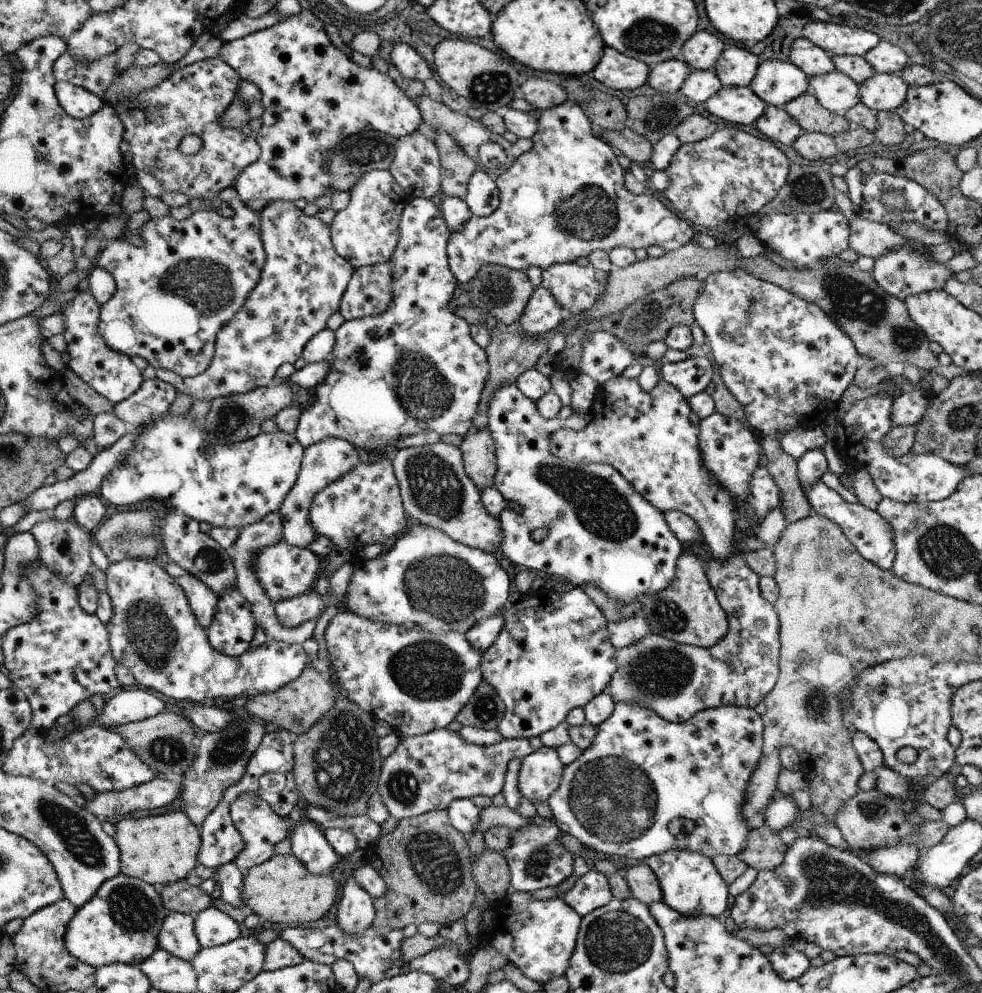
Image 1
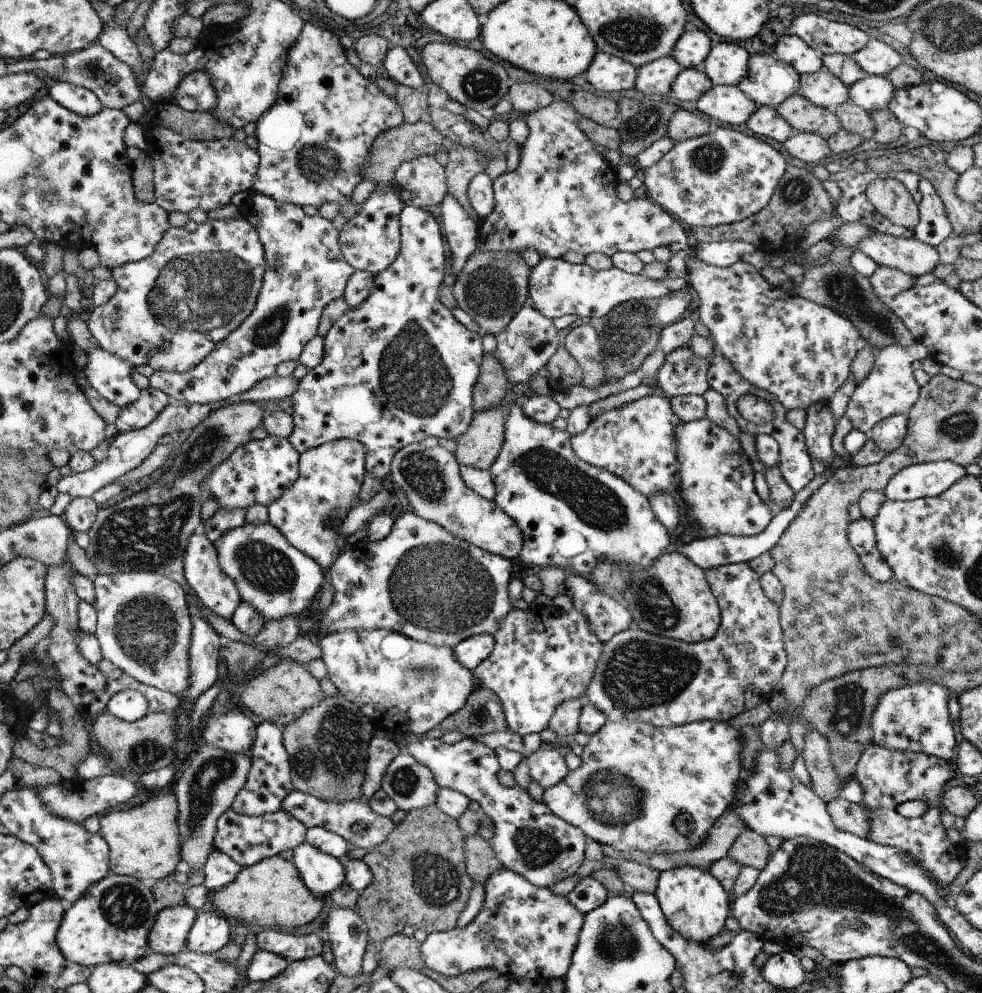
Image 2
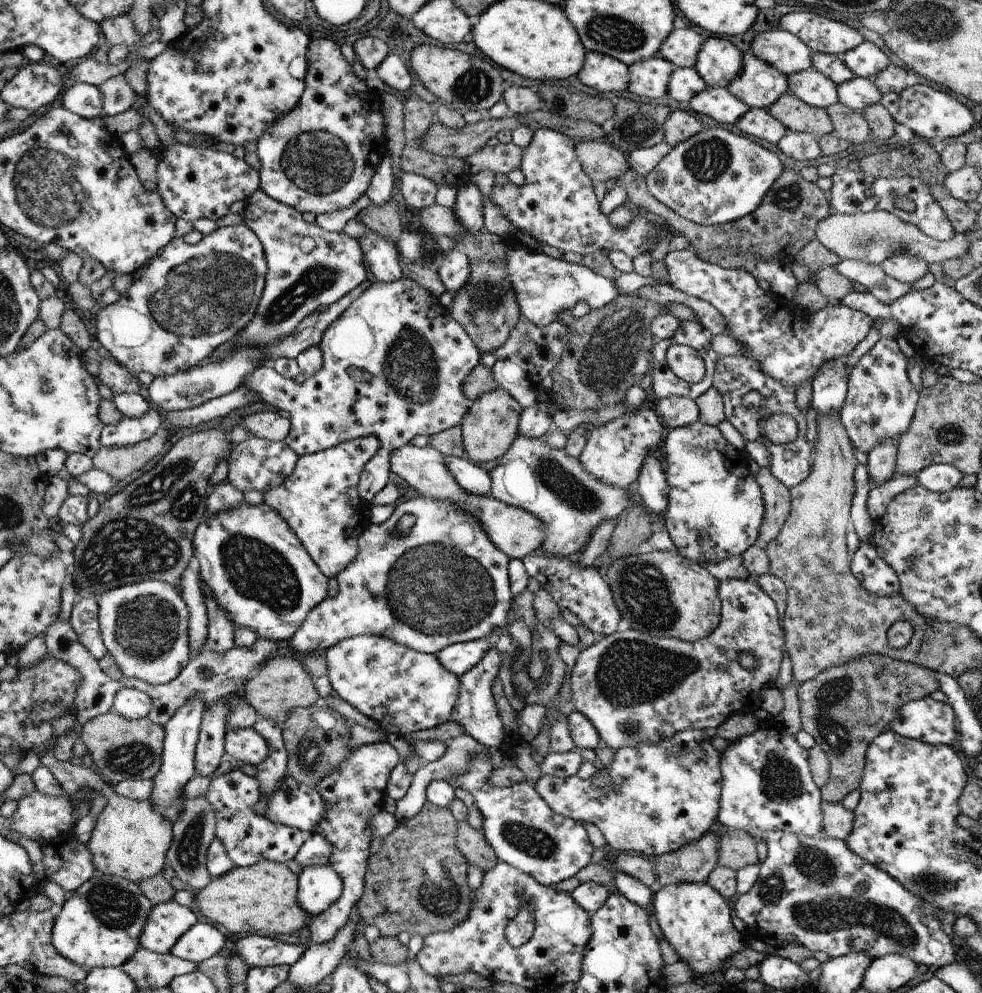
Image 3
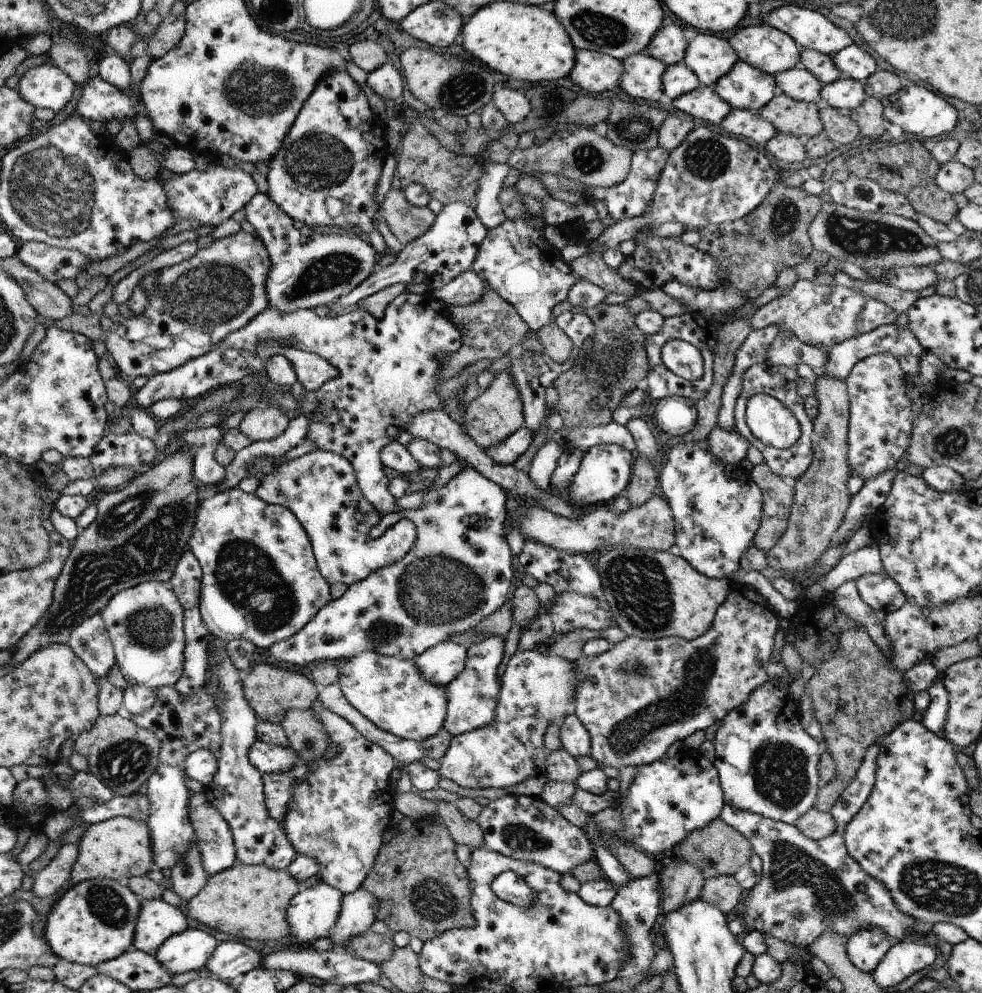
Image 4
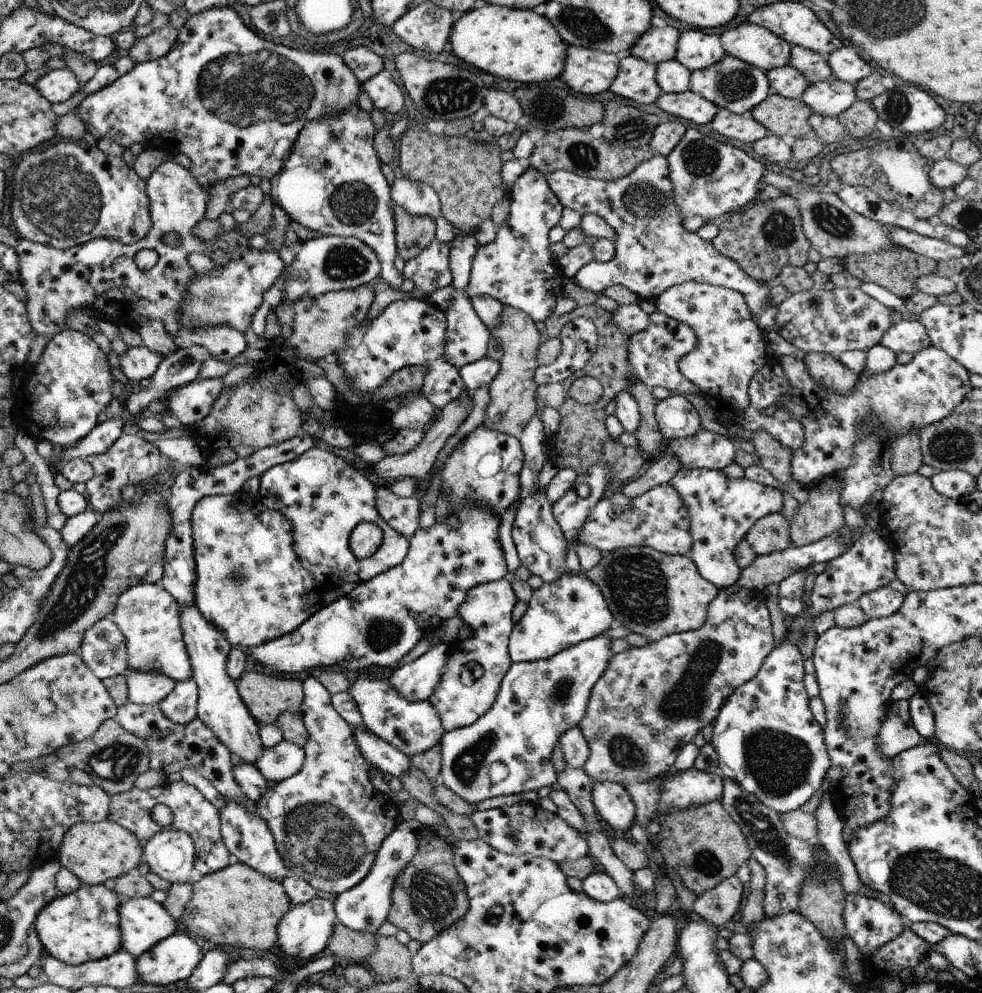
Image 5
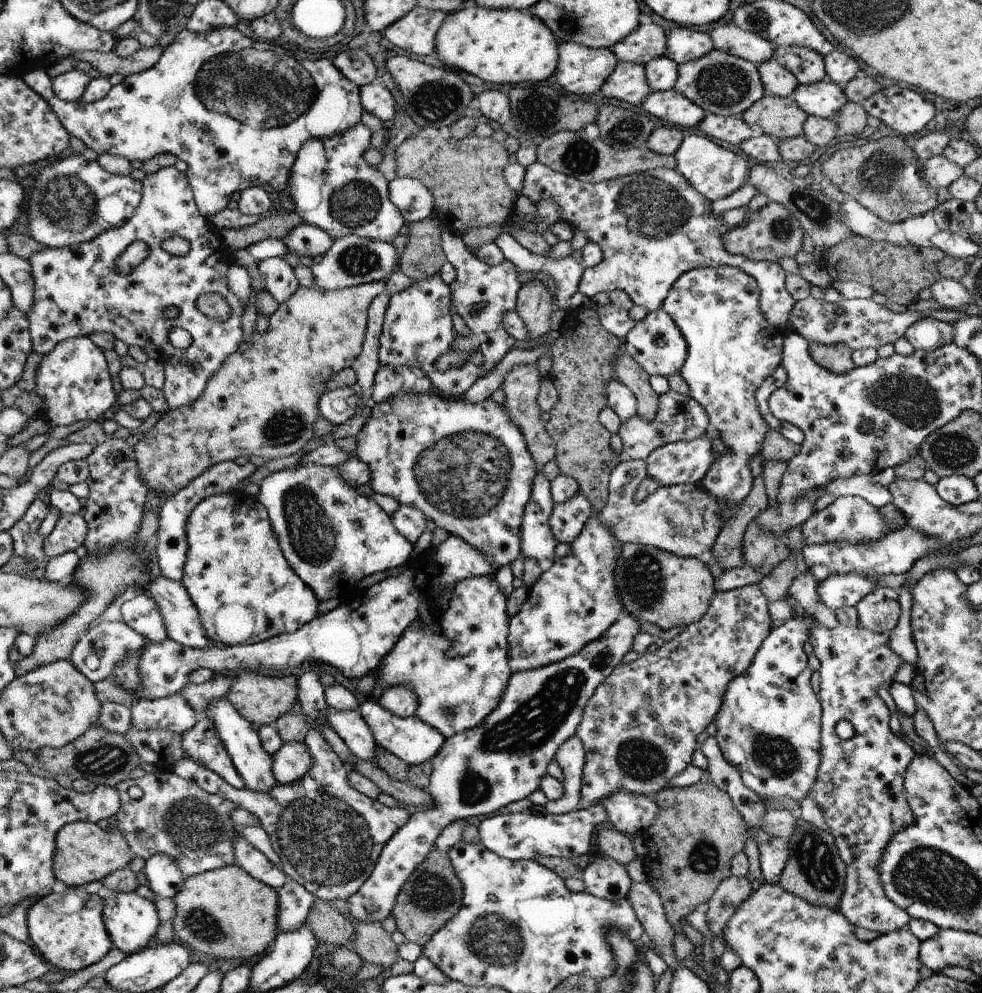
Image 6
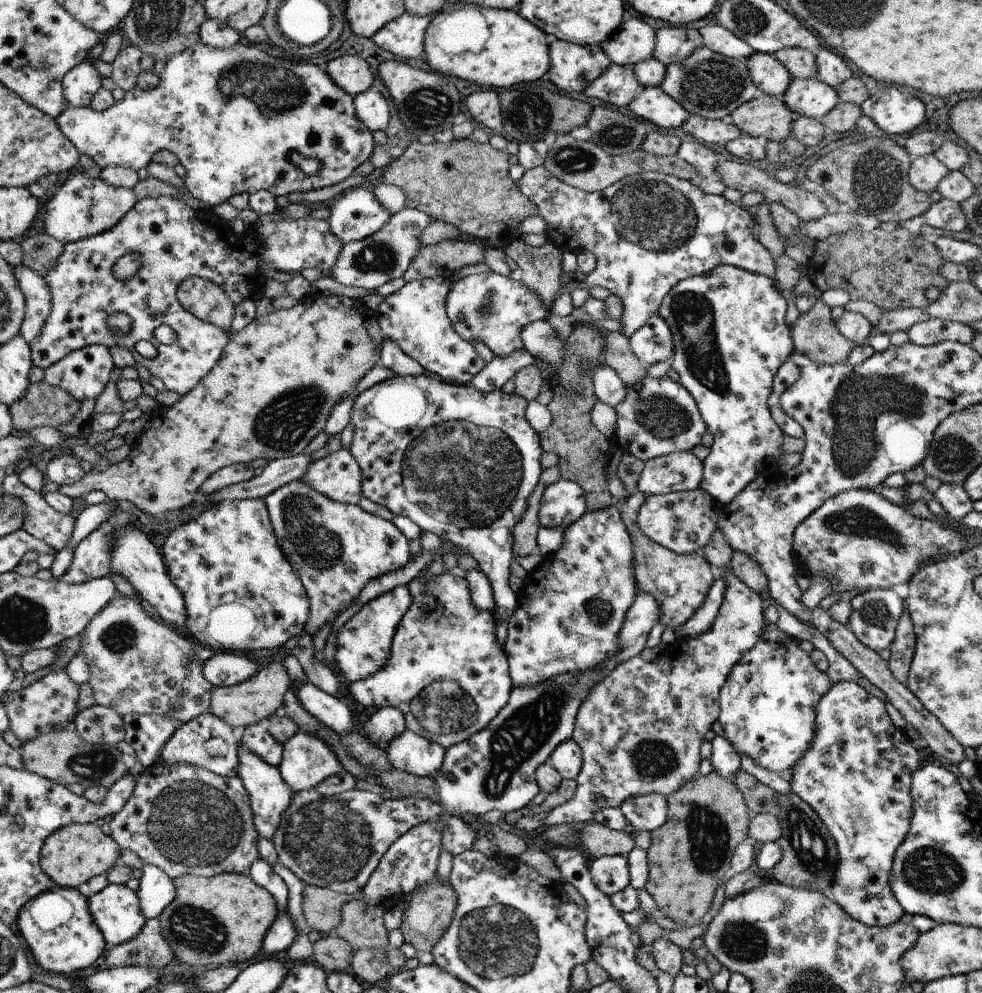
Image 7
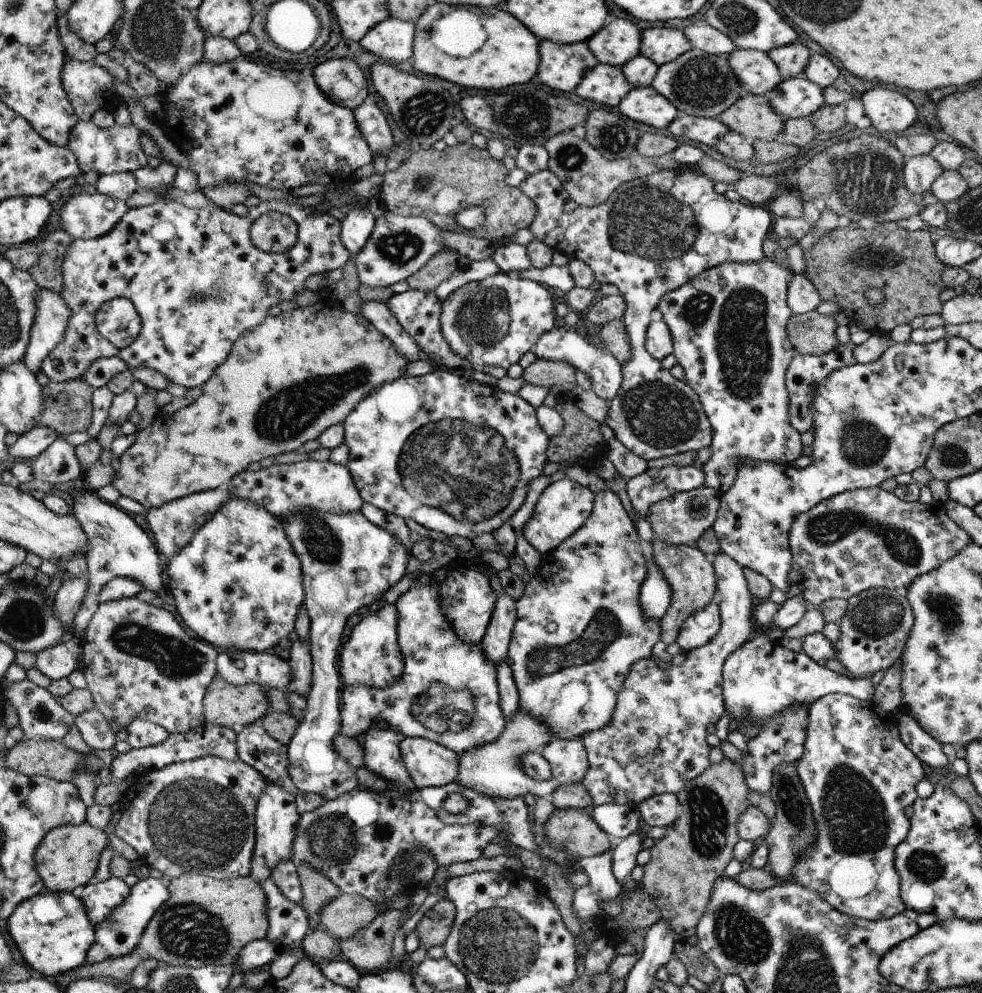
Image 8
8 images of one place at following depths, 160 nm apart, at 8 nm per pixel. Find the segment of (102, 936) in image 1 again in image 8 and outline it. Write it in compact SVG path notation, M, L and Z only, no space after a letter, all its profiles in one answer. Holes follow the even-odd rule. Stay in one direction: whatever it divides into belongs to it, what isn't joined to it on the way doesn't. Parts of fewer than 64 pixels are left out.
M44 890L22 903L4 923L5 932L11 944L16 946L24 959L23 964L31 971L44 976L59 976L85 965L90 949L97 942L97 930L89 920L84 902L70 892L49 892Z

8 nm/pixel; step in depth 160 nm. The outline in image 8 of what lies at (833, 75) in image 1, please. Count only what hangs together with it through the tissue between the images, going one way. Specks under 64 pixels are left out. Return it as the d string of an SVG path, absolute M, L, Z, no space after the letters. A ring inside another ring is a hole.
M736 49L728 56L730 68L738 76L745 94L768 95L780 82L778 66L767 53L751 49Z

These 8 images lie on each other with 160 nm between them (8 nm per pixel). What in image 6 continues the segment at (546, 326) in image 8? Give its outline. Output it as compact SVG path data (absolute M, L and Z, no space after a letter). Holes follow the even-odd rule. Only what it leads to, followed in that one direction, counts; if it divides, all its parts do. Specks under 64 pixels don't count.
M447 228L442 230L440 238L442 251L457 272L456 278L449 284L452 289L452 304L477 340L479 351L483 356L482 376L492 370L493 366L496 366L500 359L513 349L516 342L516 339L506 332L503 319L507 313L516 311L518 296L523 285L516 279L520 271L506 260L496 266L487 265L485 261L481 261L467 250L460 235Z

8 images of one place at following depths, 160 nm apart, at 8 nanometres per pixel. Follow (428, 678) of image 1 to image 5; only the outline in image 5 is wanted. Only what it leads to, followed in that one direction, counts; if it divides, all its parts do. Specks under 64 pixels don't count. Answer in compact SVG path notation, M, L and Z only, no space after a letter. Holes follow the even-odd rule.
M364 673L352 682L348 692L354 697L364 726L409 758L434 748L445 734L441 717L429 700L415 703L406 700L391 687L388 680L375 680L374 675Z

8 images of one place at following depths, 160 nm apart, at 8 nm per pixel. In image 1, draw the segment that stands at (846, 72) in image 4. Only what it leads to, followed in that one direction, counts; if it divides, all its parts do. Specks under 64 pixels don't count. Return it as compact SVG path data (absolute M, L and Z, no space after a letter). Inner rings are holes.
M883 38L872 50L865 52L863 57L876 73L900 74L901 70L910 64L904 50Z

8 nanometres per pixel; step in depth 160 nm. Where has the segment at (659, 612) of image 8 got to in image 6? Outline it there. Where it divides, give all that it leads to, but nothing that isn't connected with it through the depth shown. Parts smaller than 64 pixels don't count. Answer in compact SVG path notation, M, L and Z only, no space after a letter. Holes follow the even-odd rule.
M626 613L624 618L618 619L606 634L588 644L577 655L533 671L513 673L512 680L496 711L492 712L477 727L448 737L444 746L431 760L433 769L427 789L437 801L431 807L417 810L413 818L389 840L388 845L381 852L377 866L374 867L369 880L356 895L347 899L350 903L348 916L352 915L362 922L382 922L389 914L392 914L397 896L401 894L406 882L417 868L430 856L436 838L448 824L454 821L463 822L472 816L494 814L498 810L505 811L505 806L510 802L522 800L538 790L541 780L547 773L547 766L556 758L556 752L560 750L565 741L576 735L577 728L584 718L585 704L596 694L598 686L604 683L622 662L631 657L634 639L638 633L642 633L640 625L636 617Z

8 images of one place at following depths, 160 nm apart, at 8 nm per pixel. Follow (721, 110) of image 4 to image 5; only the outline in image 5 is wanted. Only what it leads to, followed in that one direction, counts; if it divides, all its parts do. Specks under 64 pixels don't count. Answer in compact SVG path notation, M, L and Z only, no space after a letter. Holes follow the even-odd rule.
M690 90L683 93L664 93L657 98L658 108L675 118L686 119L692 124L711 124L717 116L717 105Z

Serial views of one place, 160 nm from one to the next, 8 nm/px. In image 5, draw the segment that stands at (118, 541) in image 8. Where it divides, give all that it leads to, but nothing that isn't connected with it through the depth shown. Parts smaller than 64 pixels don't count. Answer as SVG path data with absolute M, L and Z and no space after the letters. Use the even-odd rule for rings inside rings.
M196 605L180 607L185 647L192 662L192 678L198 687L197 717L213 730L236 760L254 766L263 755L266 746L261 740L258 720L249 712L249 707L241 699L237 683L226 672L226 663L234 646L214 624L202 616L201 610Z

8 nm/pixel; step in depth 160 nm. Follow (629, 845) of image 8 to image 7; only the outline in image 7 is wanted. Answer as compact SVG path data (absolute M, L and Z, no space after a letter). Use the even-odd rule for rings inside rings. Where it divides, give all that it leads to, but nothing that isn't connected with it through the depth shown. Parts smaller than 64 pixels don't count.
M605 855L596 858L589 870L592 882L610 898L630 886L627 856Z

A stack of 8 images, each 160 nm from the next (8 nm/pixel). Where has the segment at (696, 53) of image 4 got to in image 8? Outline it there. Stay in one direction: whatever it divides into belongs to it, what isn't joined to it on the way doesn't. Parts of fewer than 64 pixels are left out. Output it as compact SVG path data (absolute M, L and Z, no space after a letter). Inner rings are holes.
M646 28L642 32L640 55L652 60L658 67L670 63L692 49L690 40L676 28Z

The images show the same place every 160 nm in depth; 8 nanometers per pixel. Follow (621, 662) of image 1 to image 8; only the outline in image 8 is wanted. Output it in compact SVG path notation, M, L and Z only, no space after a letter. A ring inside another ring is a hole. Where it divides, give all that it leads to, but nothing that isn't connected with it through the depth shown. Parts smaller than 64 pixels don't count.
M720 552L716 557L721 617L718 634L704 646L684 651L686 660L680 666L671 664L662 670L652 659L638 660L626 676L610 722L579 737L589 756L589 772L582 784L595 806L608 803L637 806L650 796L676 795L711 766L706 732L708 724L716 724L724 710L722 664L758 628L753 614L757 603L750 593L745 569L725 553Z

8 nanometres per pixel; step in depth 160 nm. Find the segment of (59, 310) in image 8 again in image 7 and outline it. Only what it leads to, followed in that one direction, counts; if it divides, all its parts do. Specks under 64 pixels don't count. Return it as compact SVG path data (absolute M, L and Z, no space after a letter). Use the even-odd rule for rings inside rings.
M22 264L13 266L13 269L25 300L21 334L22 338L32 345L49 319L50 308L53 307L52 297L44 276Z

